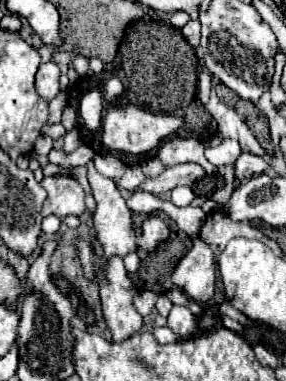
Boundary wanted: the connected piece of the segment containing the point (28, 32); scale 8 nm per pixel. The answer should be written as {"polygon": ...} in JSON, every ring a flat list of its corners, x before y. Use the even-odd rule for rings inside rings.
{"polygon":[[21,18,21,22,23,22,23,28,21,28,21,32,19,32,19,34,21,34,21,38,23,38,25,42,29,42,31,46,35,46,35,48,43,46,43,44,41,44,41,40,39,40,39,36,37,36,37,34,31,30,29,22,27,22,25,18]]}

